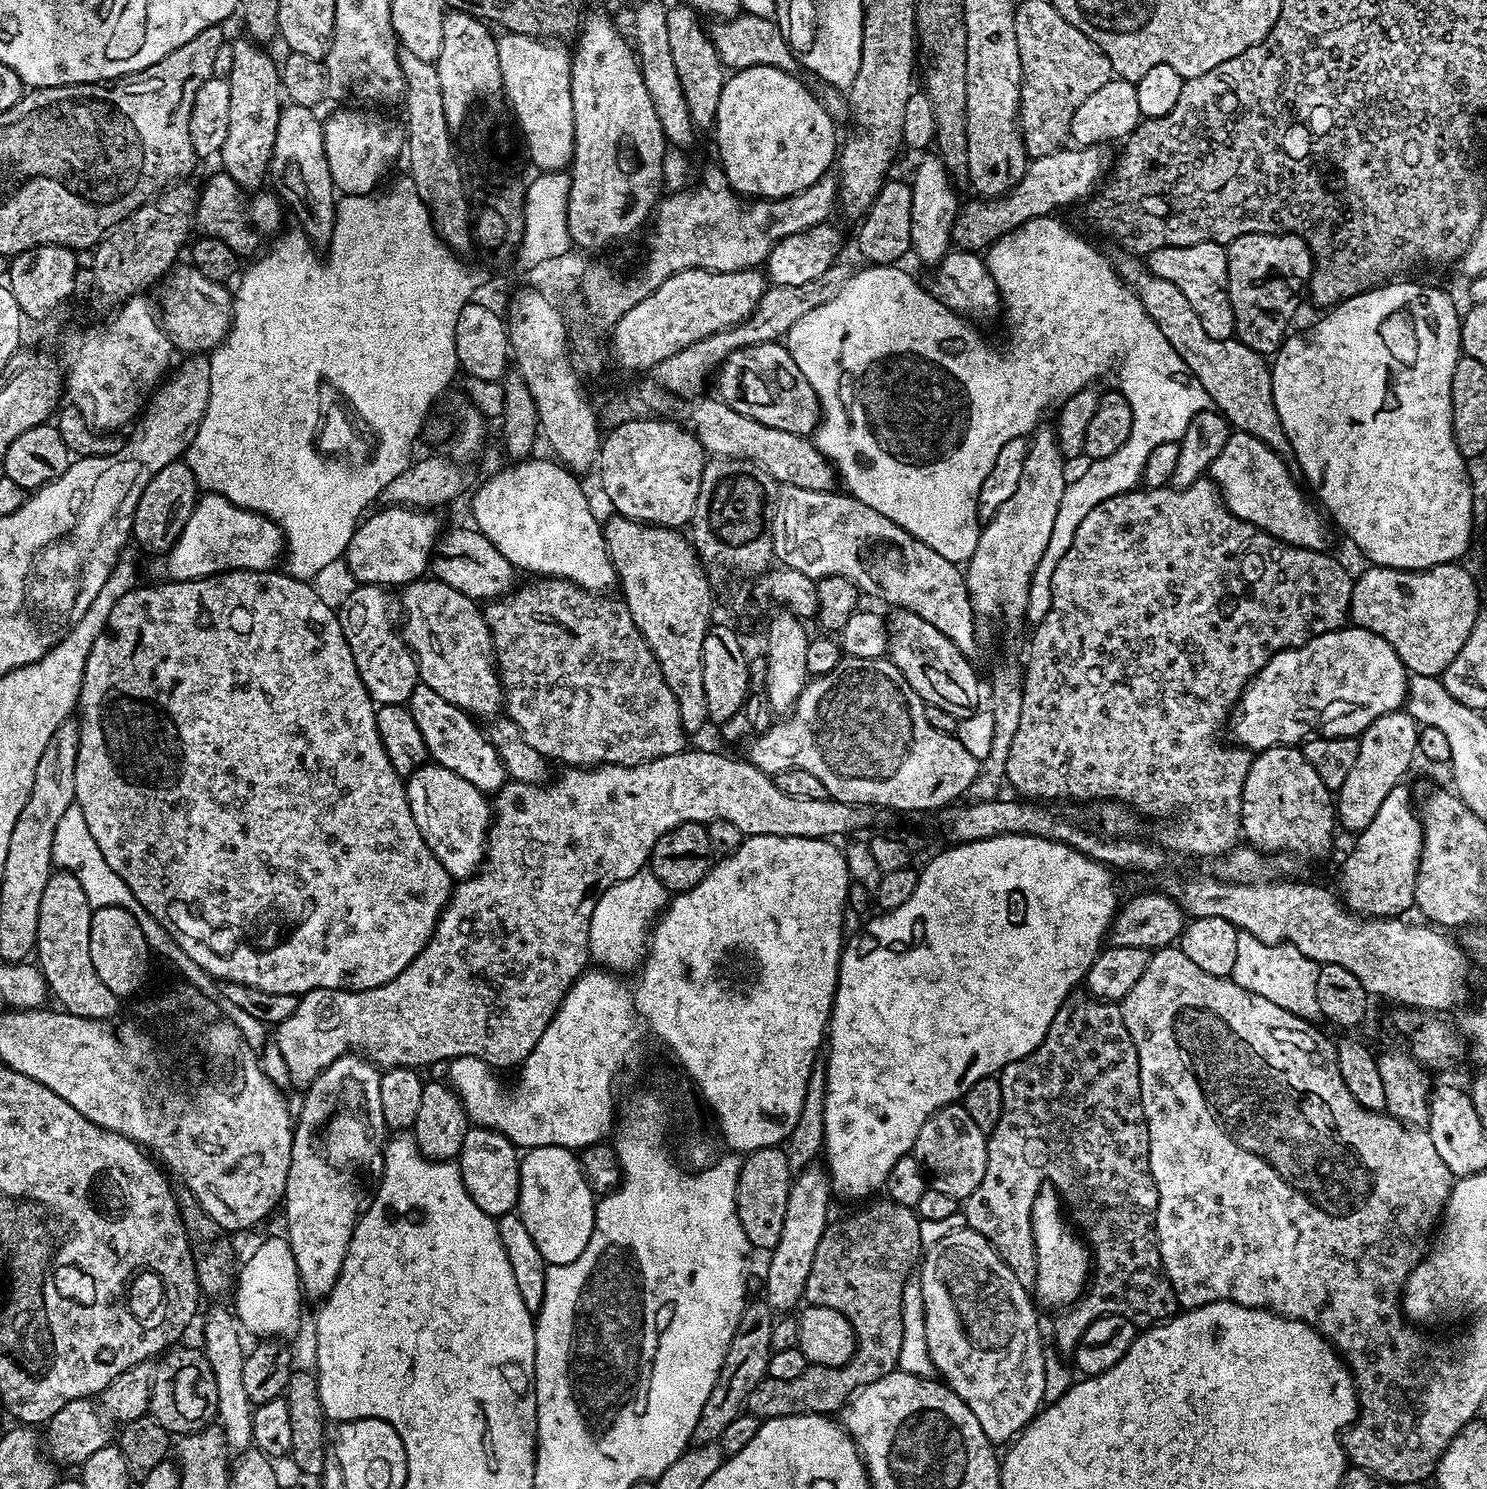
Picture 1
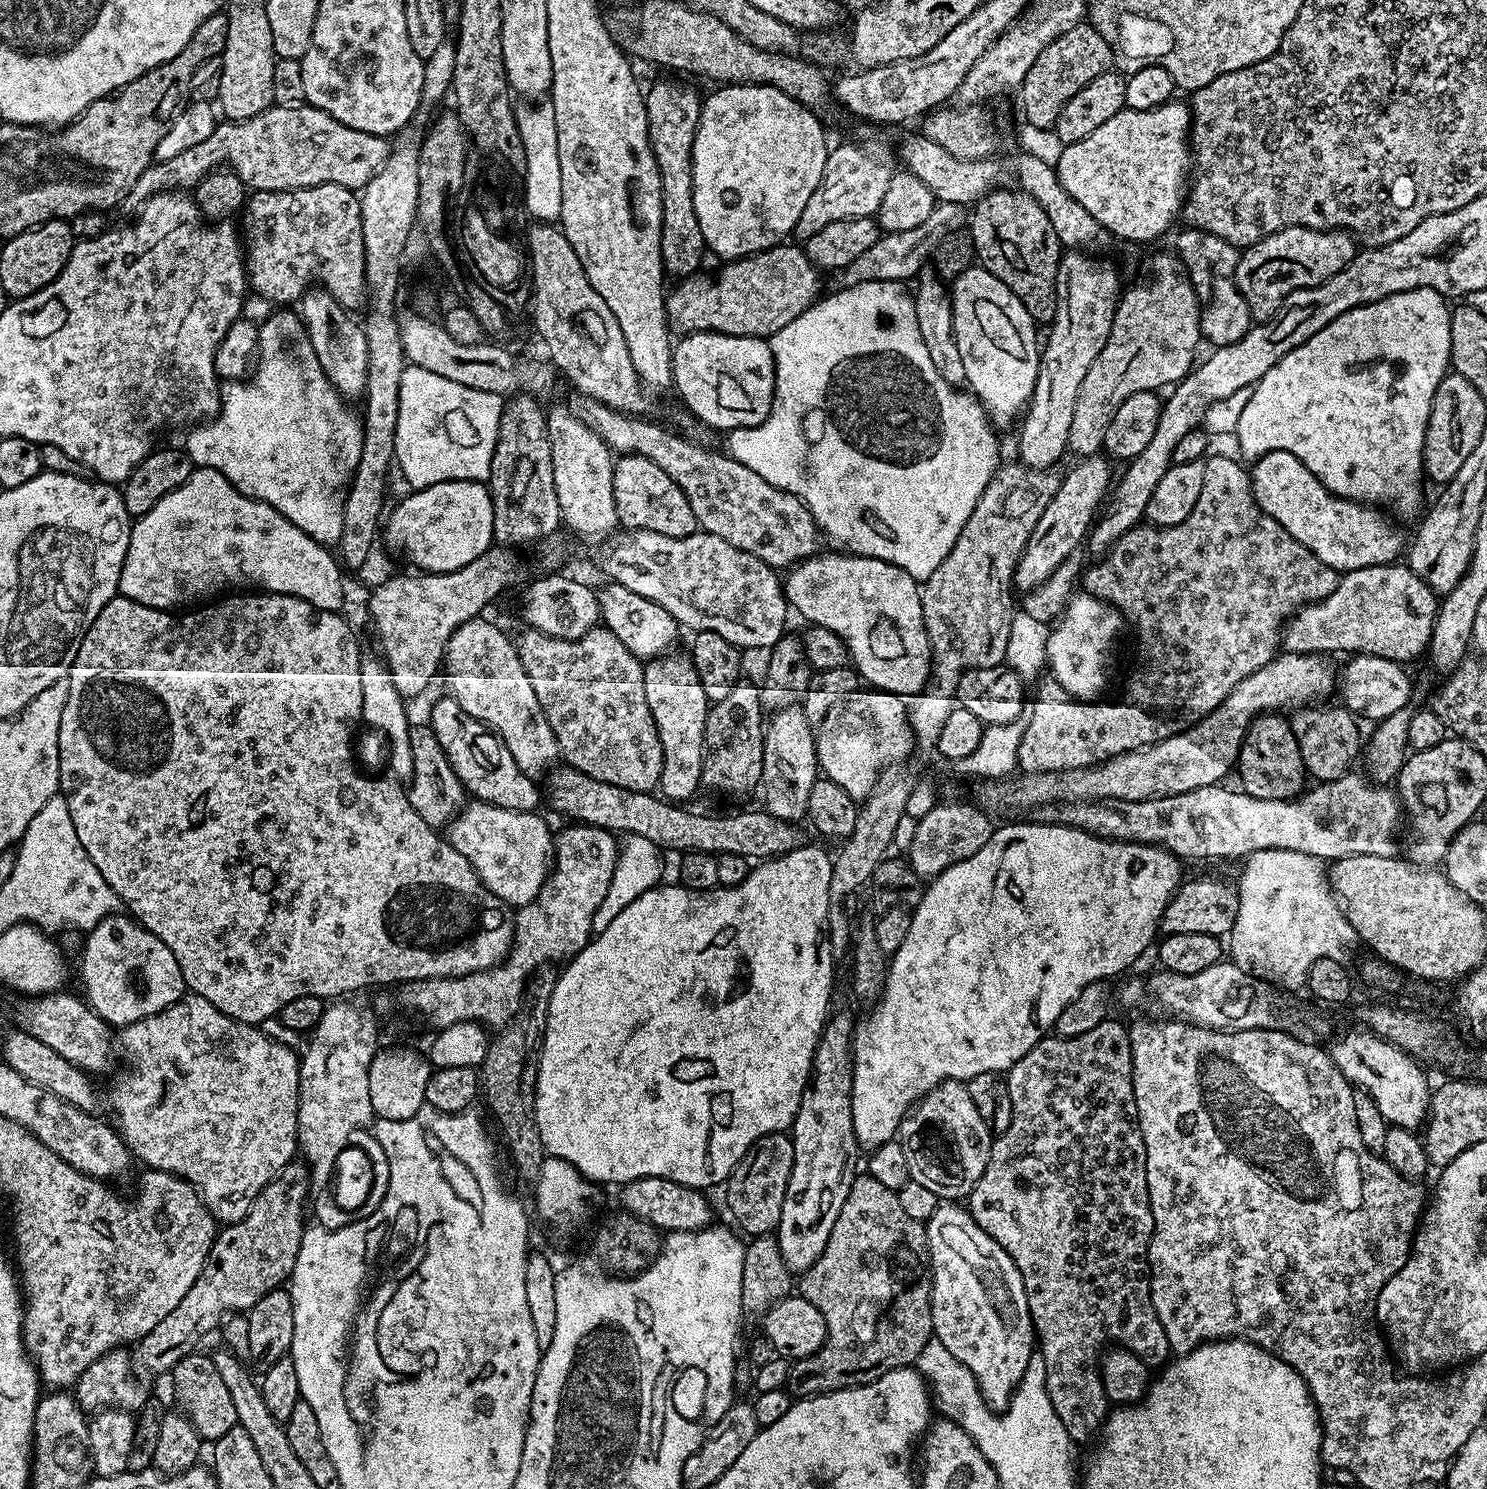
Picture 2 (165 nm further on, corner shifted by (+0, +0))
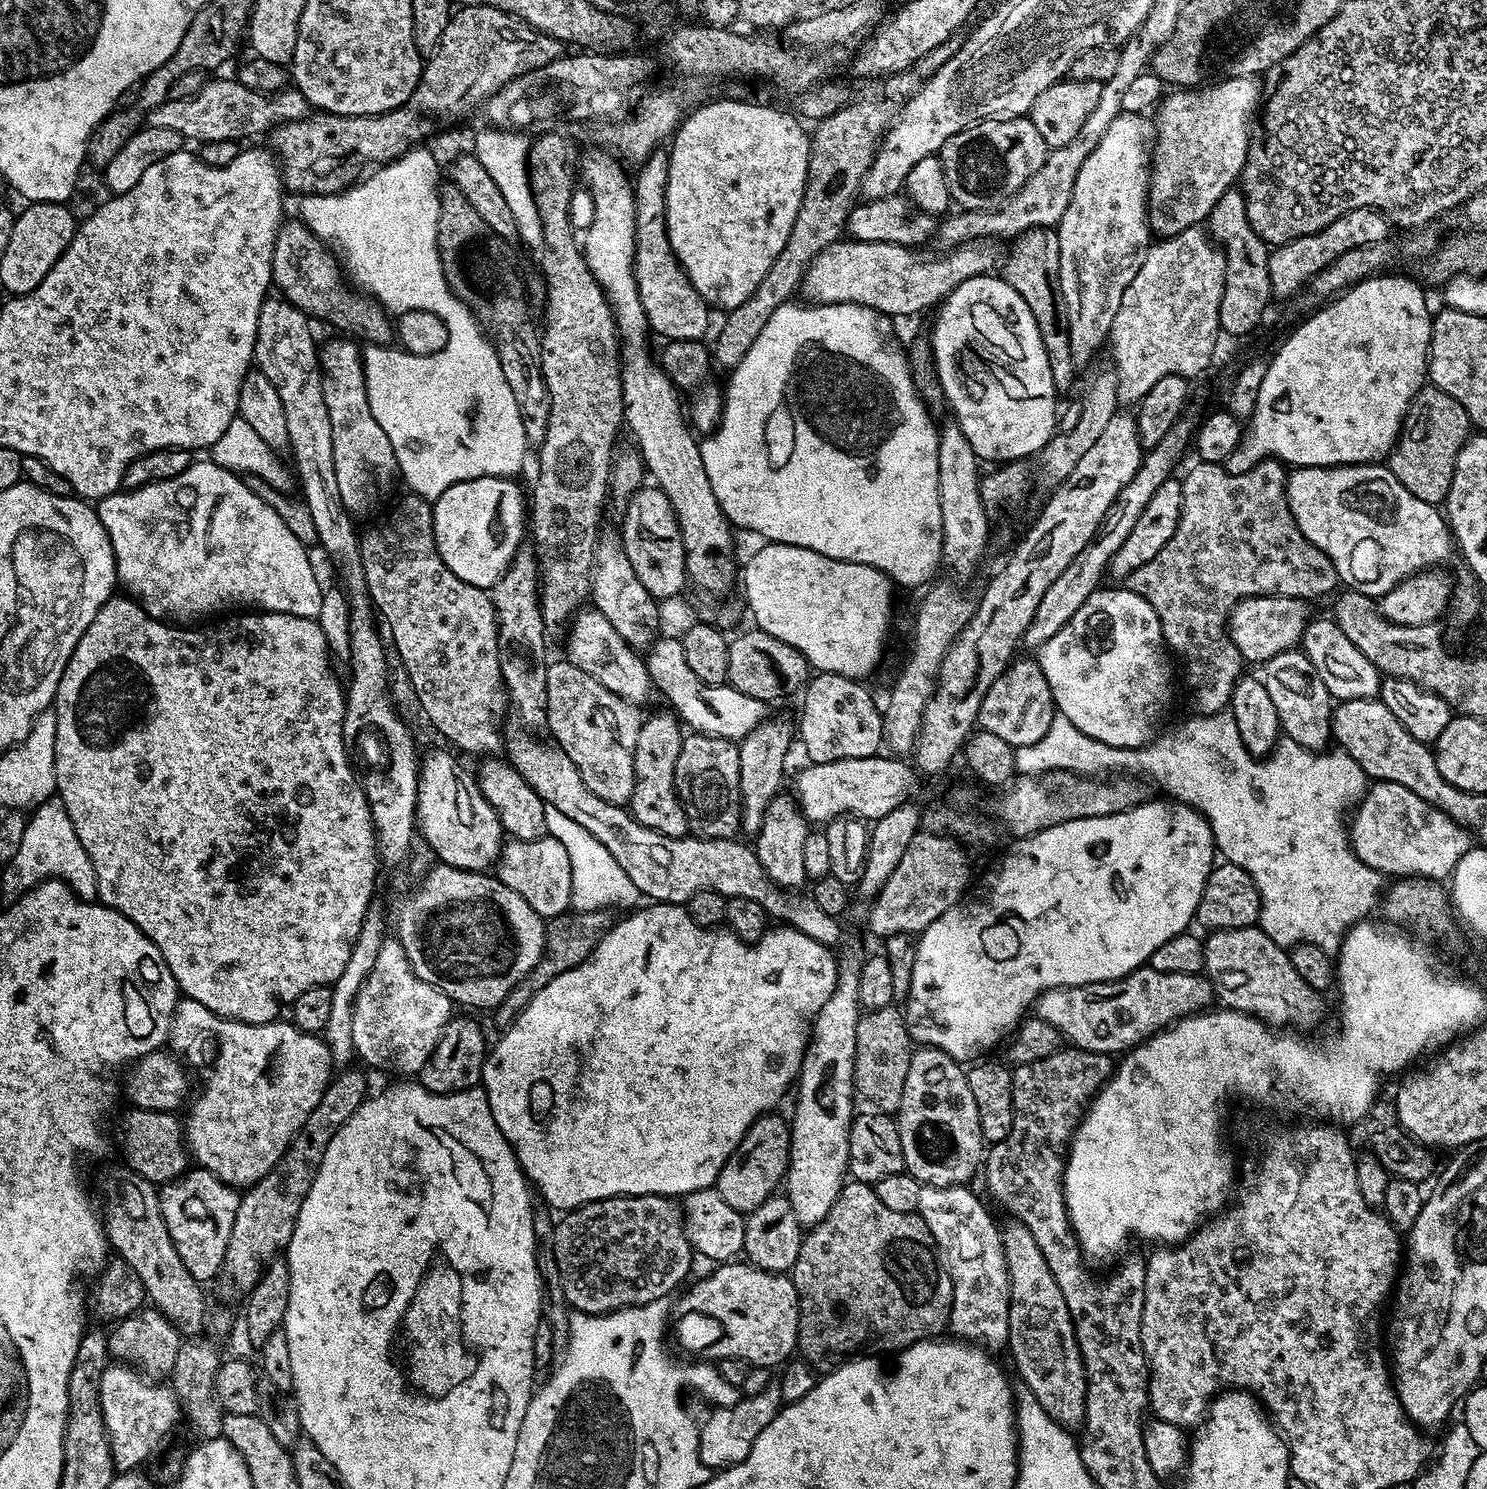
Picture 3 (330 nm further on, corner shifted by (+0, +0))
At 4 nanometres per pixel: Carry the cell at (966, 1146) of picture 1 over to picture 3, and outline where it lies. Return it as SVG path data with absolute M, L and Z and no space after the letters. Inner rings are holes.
M927 1046L913 1051L900 1108L894 1119L902 1142L905 1169L921 1185L929 1188L964 1186L975 1172L977 1175L981 1171L986 1141L978 1122L978 1106L965 1069L950 1058L950 1054Z

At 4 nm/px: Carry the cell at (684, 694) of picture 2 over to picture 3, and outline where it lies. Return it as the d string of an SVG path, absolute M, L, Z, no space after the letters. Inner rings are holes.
M675 711L656 712L645 719L638 730L638 742L634 750L634 790L630 801L633 820L648 829L658 830L663 836L682 837L689 833L684 804L675 790L674 770L682 750L685 733Z

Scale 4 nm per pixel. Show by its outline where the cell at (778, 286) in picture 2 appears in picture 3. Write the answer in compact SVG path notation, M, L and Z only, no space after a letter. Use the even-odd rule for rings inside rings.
M841 238L836 243L826 246L814 262L806 270L804 280L800 283L799 295L812 304L861 304L863 308L873 308L885 318L892 316L912 316L923 308L933 308L939 305L962 282L975 276L986 276L997 267L1002 252L995 248L988 238L972 240L968 244L959 244L957 248L941 251L941 256L931 256L930 253L913 250L906 244L894 242L866 242Z

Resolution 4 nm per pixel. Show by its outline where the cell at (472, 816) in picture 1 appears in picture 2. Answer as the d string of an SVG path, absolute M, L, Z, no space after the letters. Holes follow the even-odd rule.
M475 799L447 825L446 839L470 866L474 866L478 878L509 909L519 910L534 902L550 875L554 832L548 829L539 813L510 811Z

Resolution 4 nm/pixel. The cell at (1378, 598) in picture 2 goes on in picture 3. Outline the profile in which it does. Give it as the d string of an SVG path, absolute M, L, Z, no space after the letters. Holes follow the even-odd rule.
M1247 596L1232 607L1228 637L1238 646L1241 661L1266 662L1279 652L1291 652L1303 641L1310 613L1299 596Z

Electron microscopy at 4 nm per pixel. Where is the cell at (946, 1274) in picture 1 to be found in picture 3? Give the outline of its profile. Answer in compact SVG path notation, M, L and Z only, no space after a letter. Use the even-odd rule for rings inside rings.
M968 1186L921 1187L918 1215L926 1222L937 1249L946 1257L946 1267L952 1279L952 1309L948 1319L951 1335L989 1350L1003 1349L1008 1343L1010 1326L1004 1247L998 1224L992 1221L987 1206L970 1189Z

